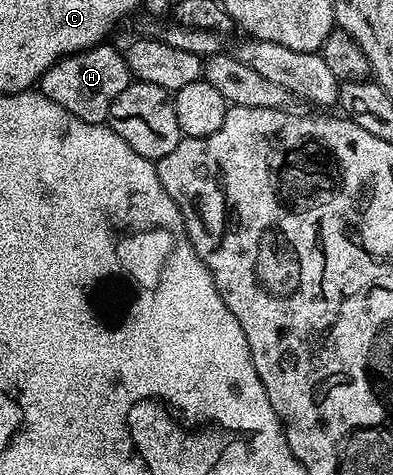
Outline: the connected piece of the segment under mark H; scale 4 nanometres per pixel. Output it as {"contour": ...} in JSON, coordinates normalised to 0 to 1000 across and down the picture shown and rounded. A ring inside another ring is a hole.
{"contour":[[[265,88],[242,101],[221,101],[214,109],[193,109],[186,118],[165,118],[112,156],[94,179],[97,192],[115,198],[145,223],[176,232],[206,257],[257,261],[270,255],[277,223],[288,223],[288,206],[308,198],[338,173],[338,162],[323,137],[321,116]]]}

